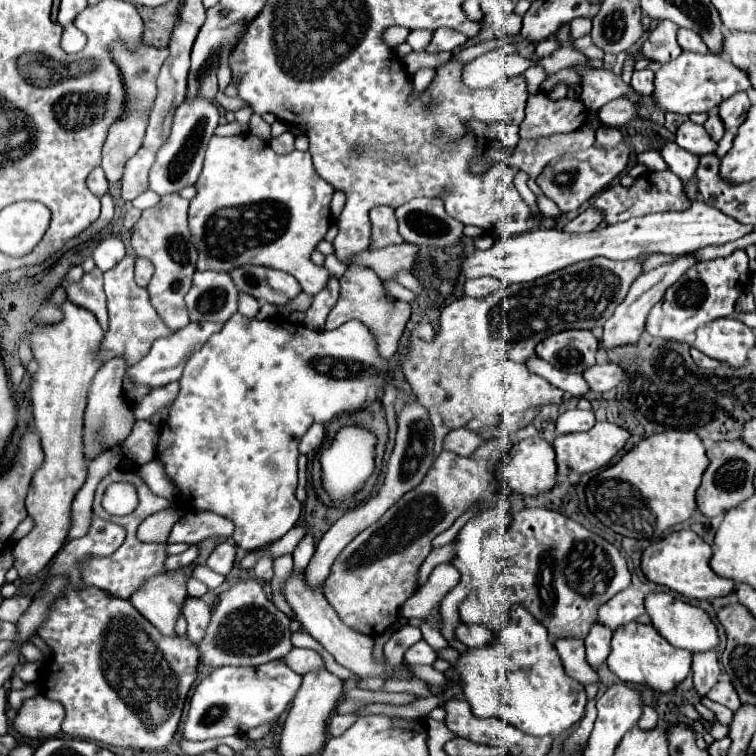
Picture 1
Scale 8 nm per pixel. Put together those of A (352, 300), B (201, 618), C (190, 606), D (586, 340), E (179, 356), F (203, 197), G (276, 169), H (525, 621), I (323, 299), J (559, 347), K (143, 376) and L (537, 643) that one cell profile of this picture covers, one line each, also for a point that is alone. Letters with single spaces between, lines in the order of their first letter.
A
B C
D J
E K
F G
H L
I

